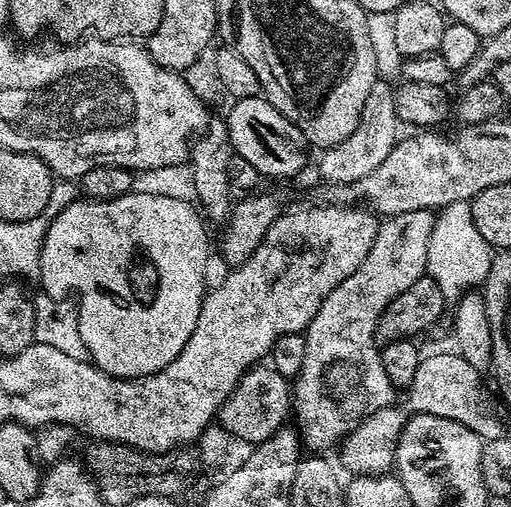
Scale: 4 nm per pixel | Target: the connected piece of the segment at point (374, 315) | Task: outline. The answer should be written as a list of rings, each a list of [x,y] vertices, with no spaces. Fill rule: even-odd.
[[[414,211],[384,218],[379,224],[373,249],[369,249],[369,257],[365,257],[359,268],[345,277],[345,281],[341,281],[341,285],[337,285],[333,293],[329,293],[329,297],[325,299],[321,309],[317,309],[313,321],[307,326],[305,365],[293,380],[293,419],[296,419],[294,422],[306,446],[308,443],[311,447],[335,447],[371,414],[396,402],[397,388],[389,381],[389,373],[381,363],[381,347],[375,338],[375,330],[389,301],[405,293],[405,289],[409,289],[409,285],[413,285],[413,281],[420,279],[426,272],[429,237],[433,233],[434,224],[435,215],[430,211]]]

